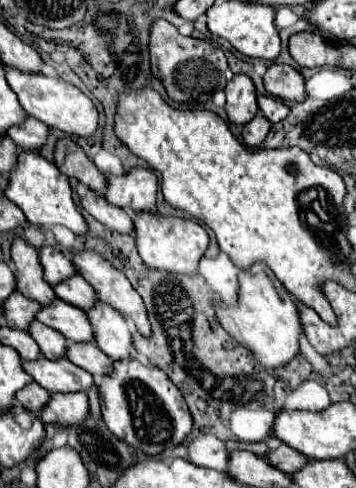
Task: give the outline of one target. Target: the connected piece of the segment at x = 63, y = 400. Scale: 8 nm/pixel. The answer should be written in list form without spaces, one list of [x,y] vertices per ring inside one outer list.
[[[85,391],[75,393],[51,393],[49,401],[41,409],[43,423],[65,421],[67,425],[79,423],[79,419],[87,417],[87,395]]]

